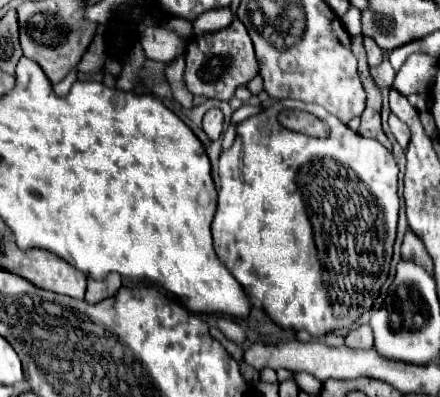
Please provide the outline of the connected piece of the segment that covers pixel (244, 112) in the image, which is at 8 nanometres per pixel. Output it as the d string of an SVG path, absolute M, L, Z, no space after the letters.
M240 106L234 114L232 114L232 118L230 118L230 122L232 124L240 124L242 120L246 120L246 118L250 118L250 116L254 116L254 114L258 114L258 112L262 112L262 108L258 106L258 108L254 108L254 106Z

